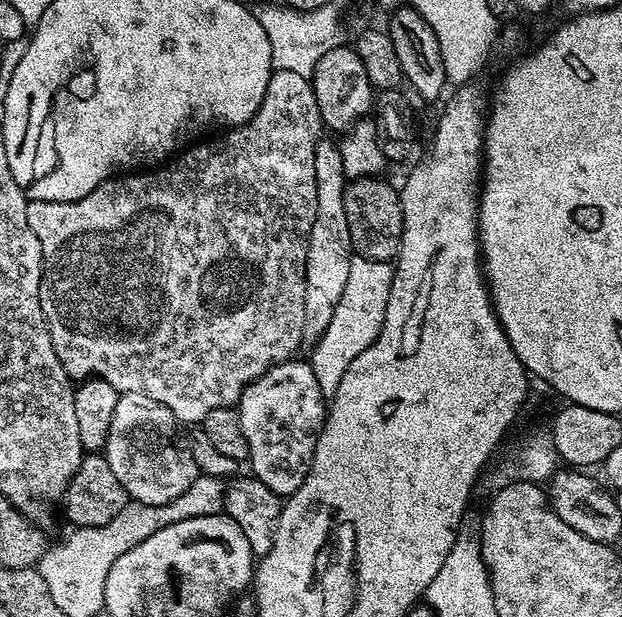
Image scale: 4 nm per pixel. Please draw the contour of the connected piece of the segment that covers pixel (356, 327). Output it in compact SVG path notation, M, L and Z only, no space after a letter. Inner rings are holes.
M353 256L350 275L347 276L342 297L334 308L330 325L311 350L310 364L314 379L318 379L318 387L325 399L330 399L334 391L338 391L338 383L352 360L362 355L362 351L366 351L366 347L378 339L386 319L386 303L390 299L393 272L393 266L387 261Z

